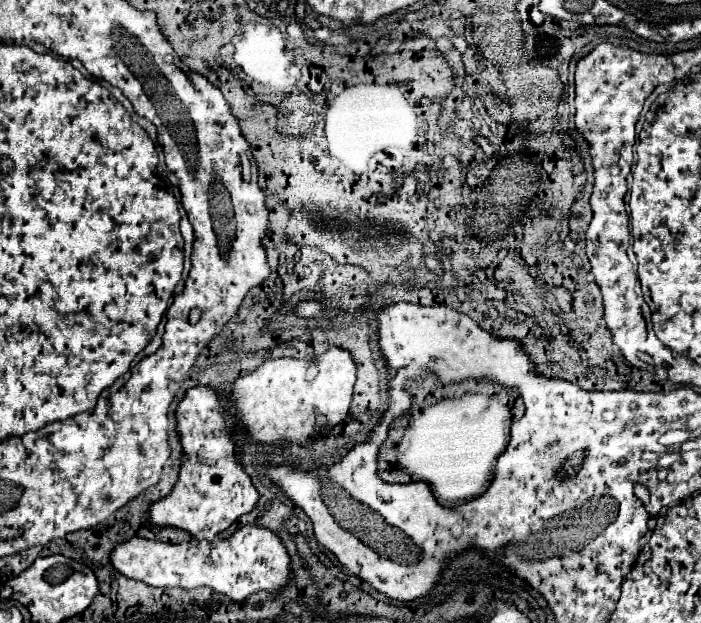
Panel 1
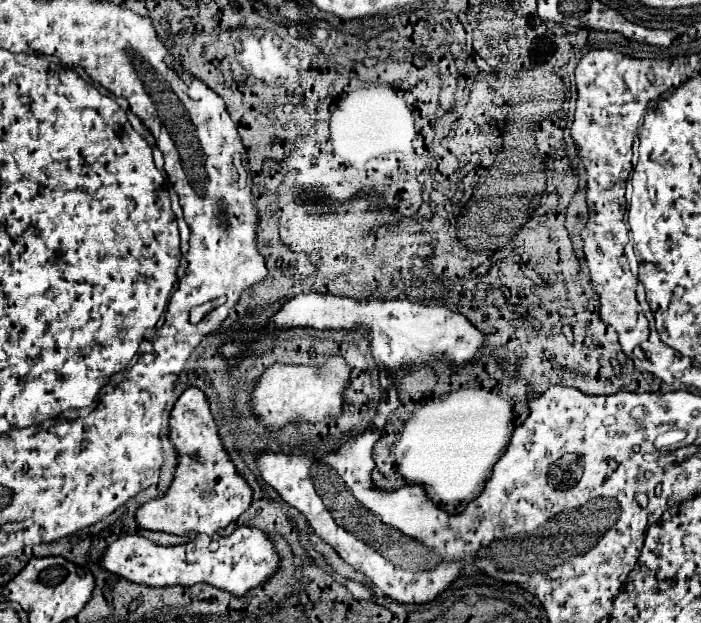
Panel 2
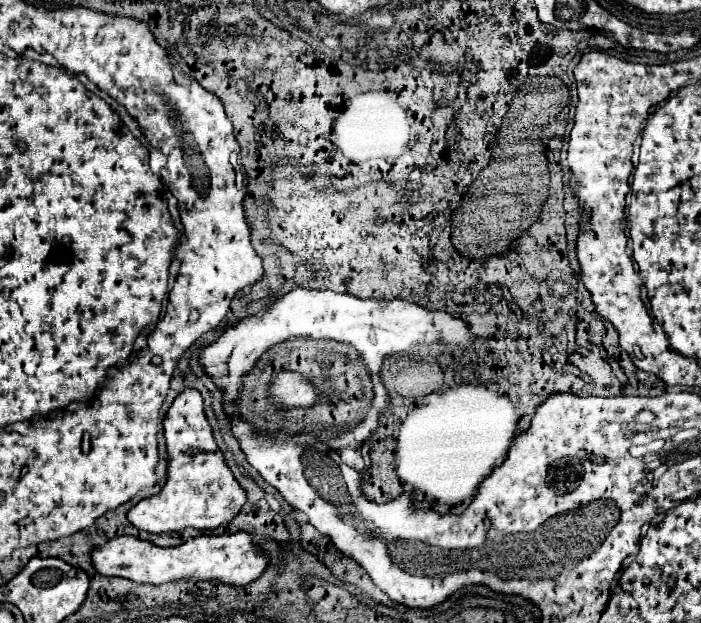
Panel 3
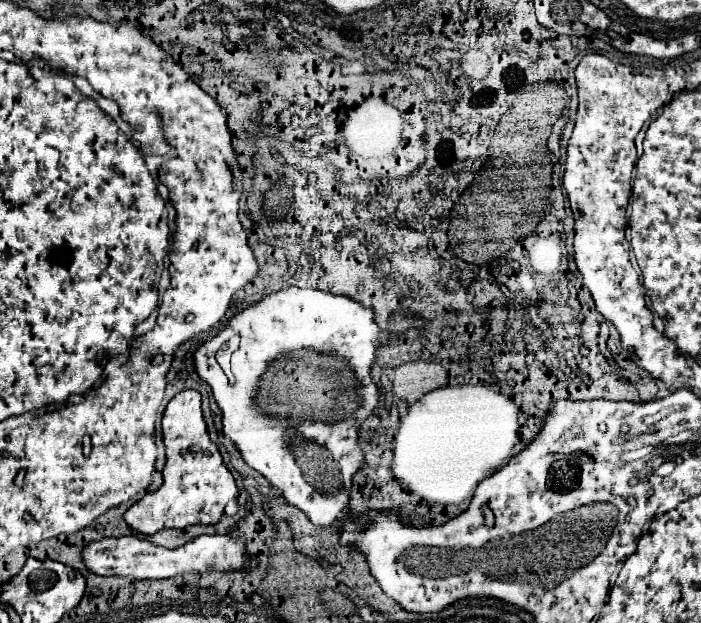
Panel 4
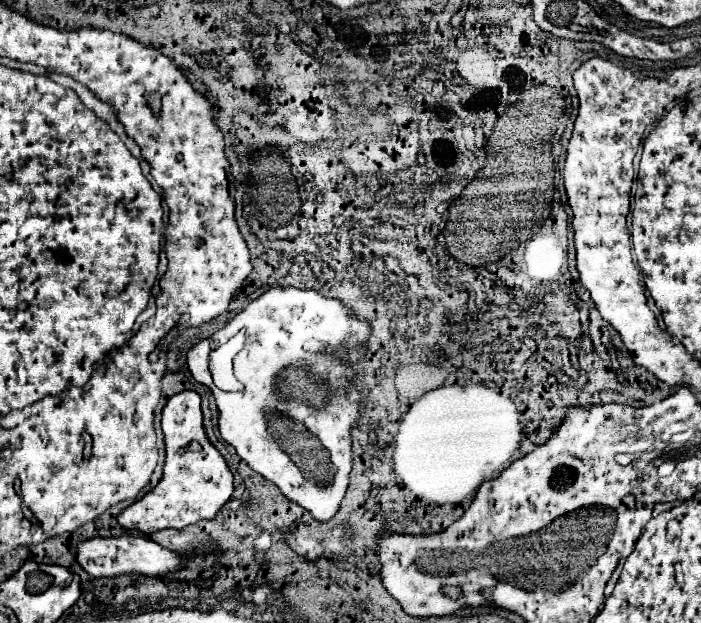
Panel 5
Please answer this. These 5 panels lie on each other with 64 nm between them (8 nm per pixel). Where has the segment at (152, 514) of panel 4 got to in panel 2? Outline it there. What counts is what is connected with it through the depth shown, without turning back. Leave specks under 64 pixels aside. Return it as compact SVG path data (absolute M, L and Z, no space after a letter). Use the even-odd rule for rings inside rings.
M188 388L176 400L170 412L170 442L176 448L178 464L170 488L162 498L154 498L136 510L136 522L144 530L170 534L214 534L234 522L252 500L246 480L234 470L216 430L206 396L198 388Z

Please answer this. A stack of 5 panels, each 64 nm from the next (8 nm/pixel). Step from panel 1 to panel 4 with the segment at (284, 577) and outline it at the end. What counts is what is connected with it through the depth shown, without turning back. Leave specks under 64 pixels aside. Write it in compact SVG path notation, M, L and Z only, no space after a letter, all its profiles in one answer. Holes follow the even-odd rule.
M120 536L120 538L94 540L86 544L82 550L82 560L86 568L98 576L130 576L144 580L144 578L172 578L176 574L192 570L204 572L210 566L218 570L230 570L230 568L240 570L246 564L248 556L244 544L230 536L198 536L196 540L174 550L156 546L150 540L142 540L136 536Z

